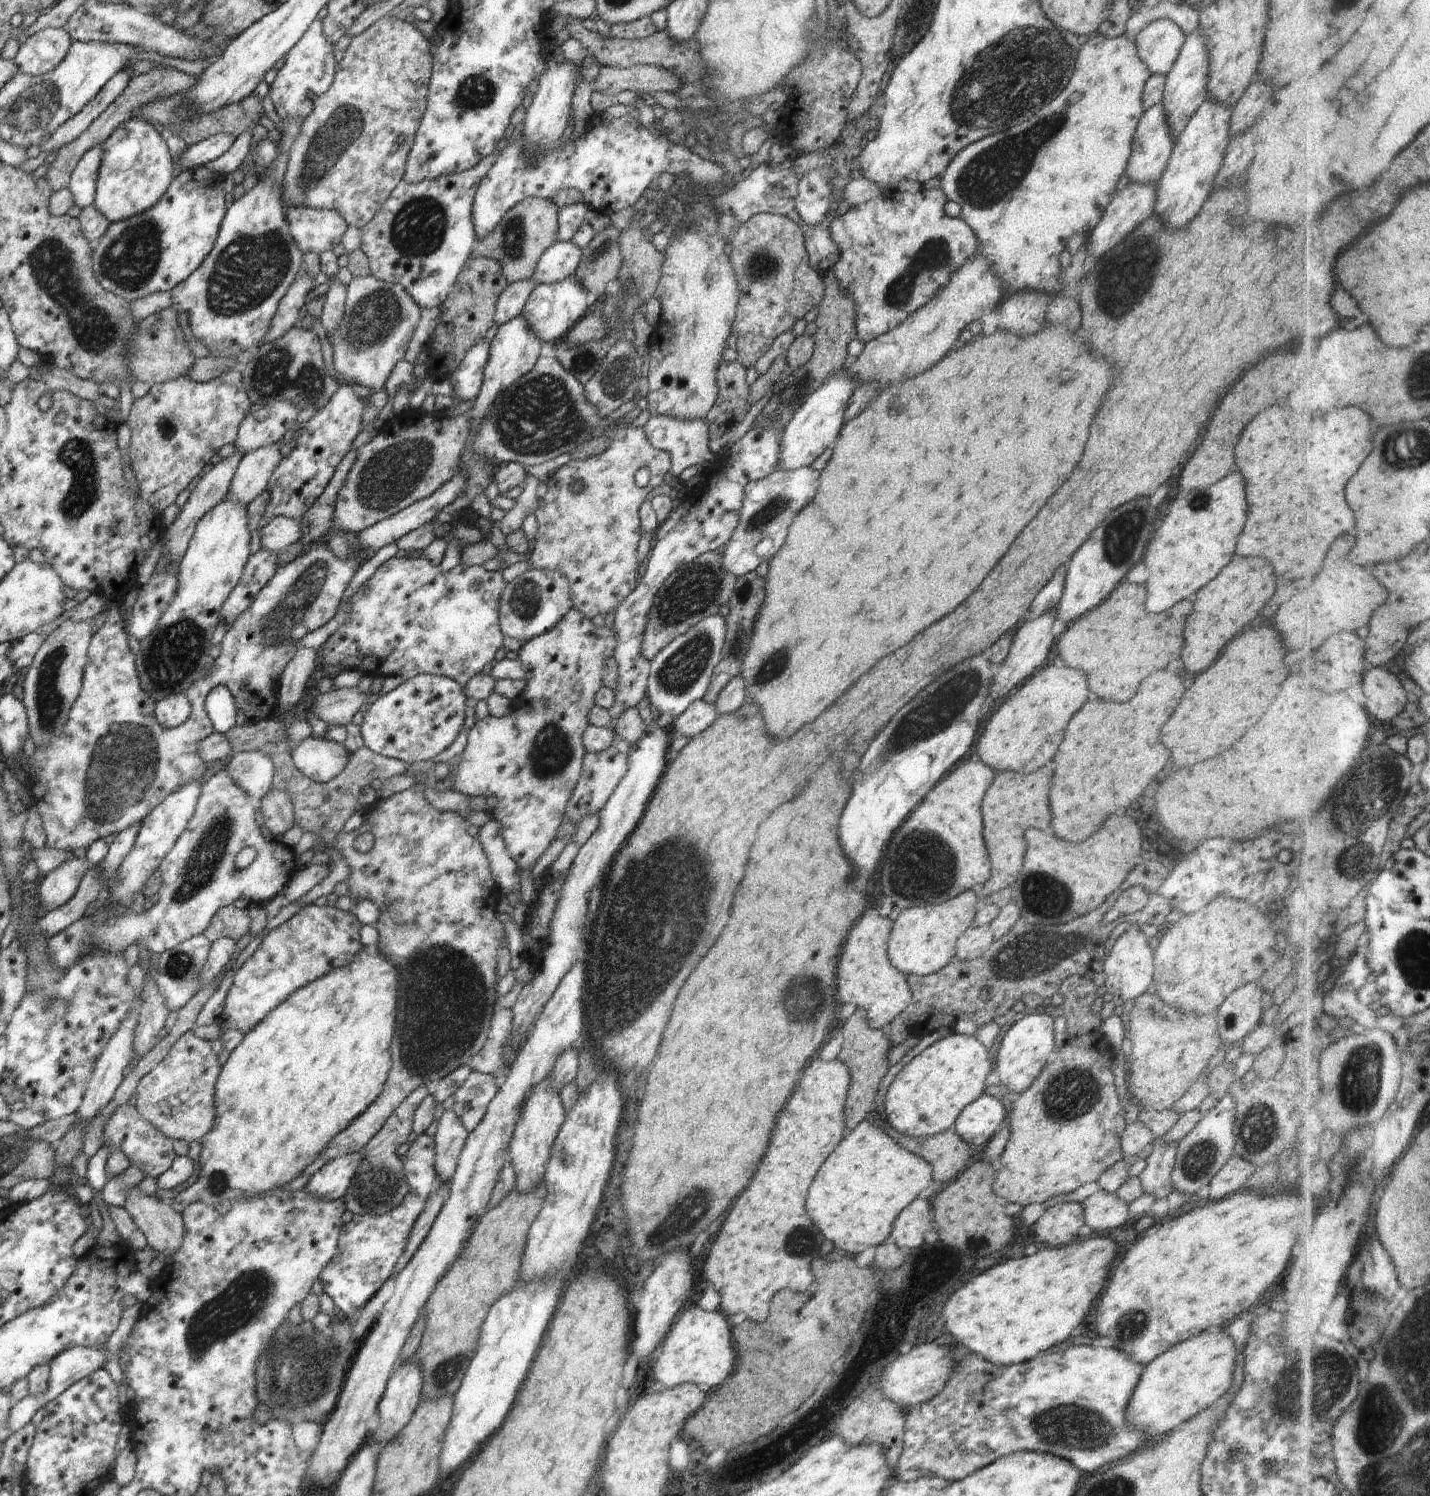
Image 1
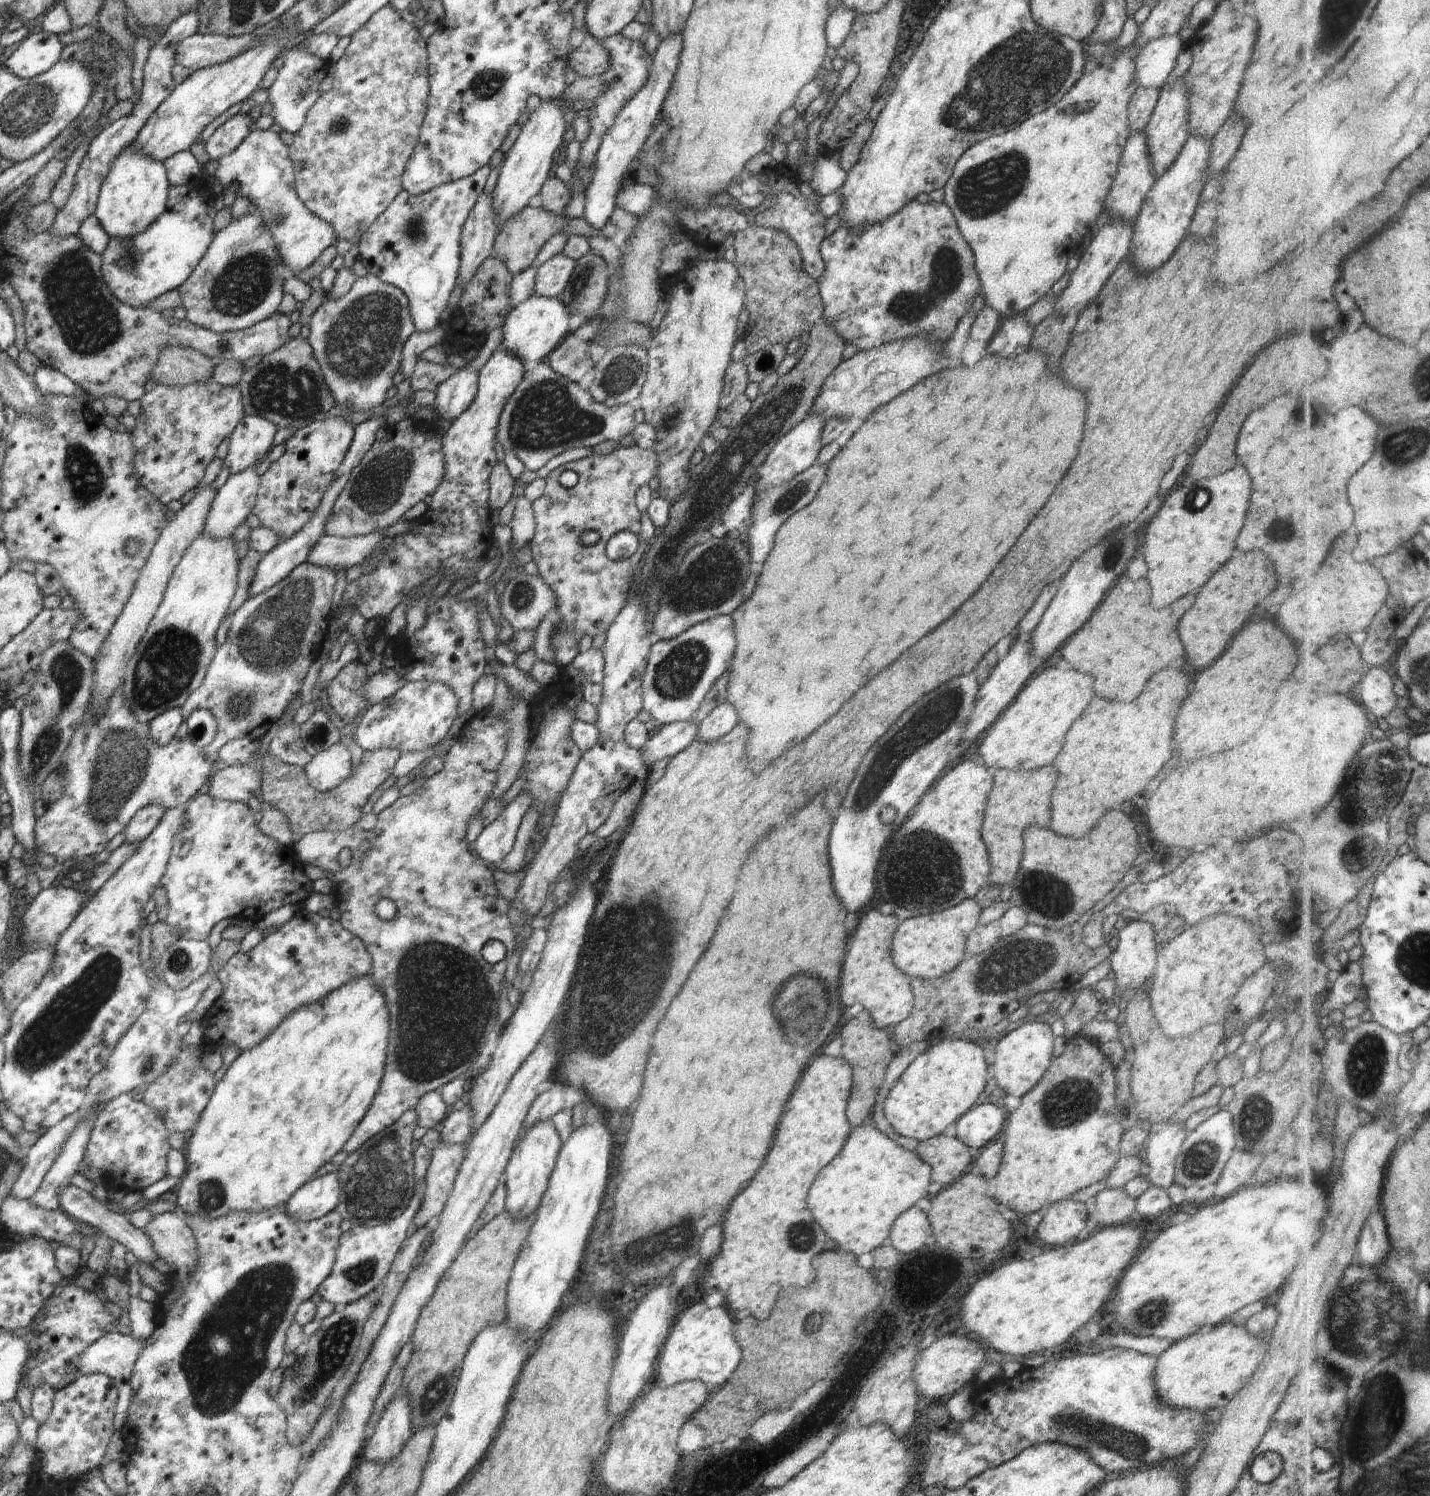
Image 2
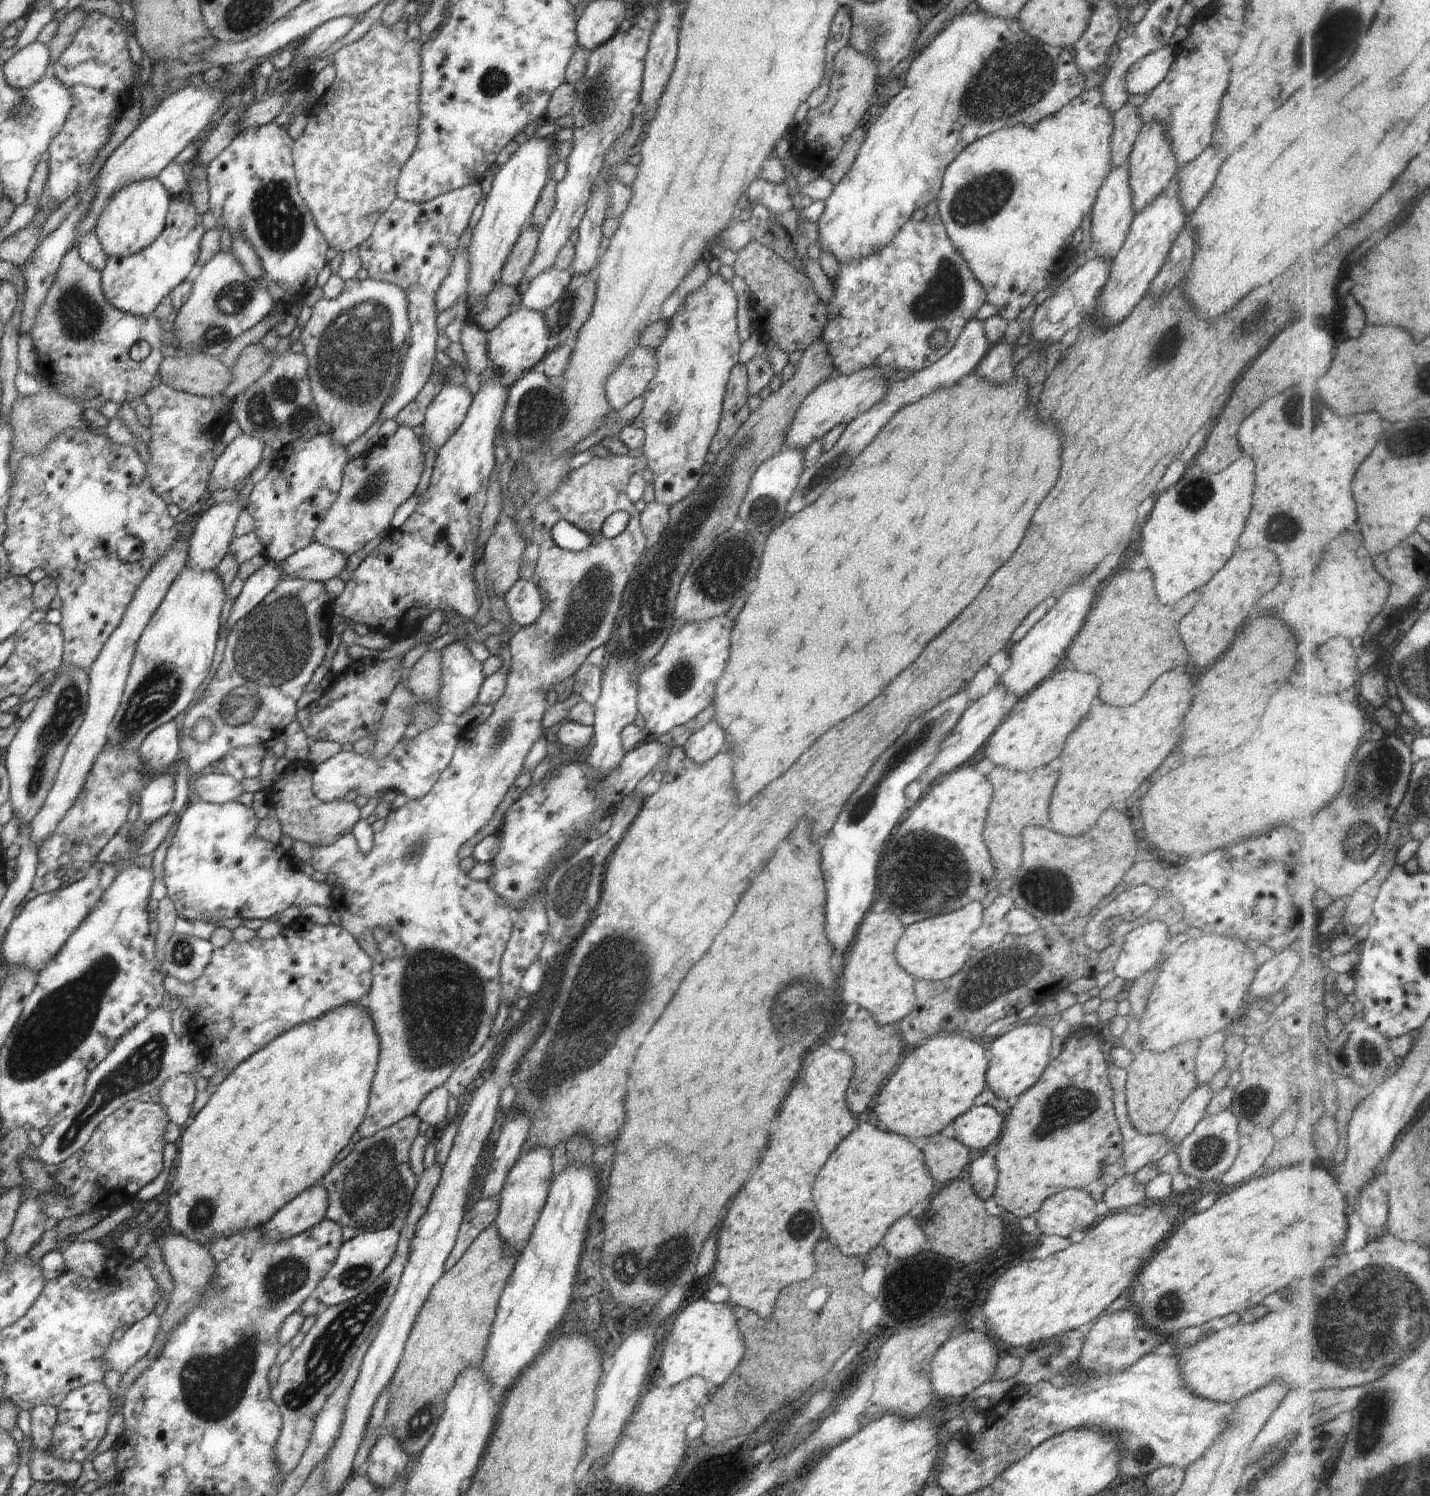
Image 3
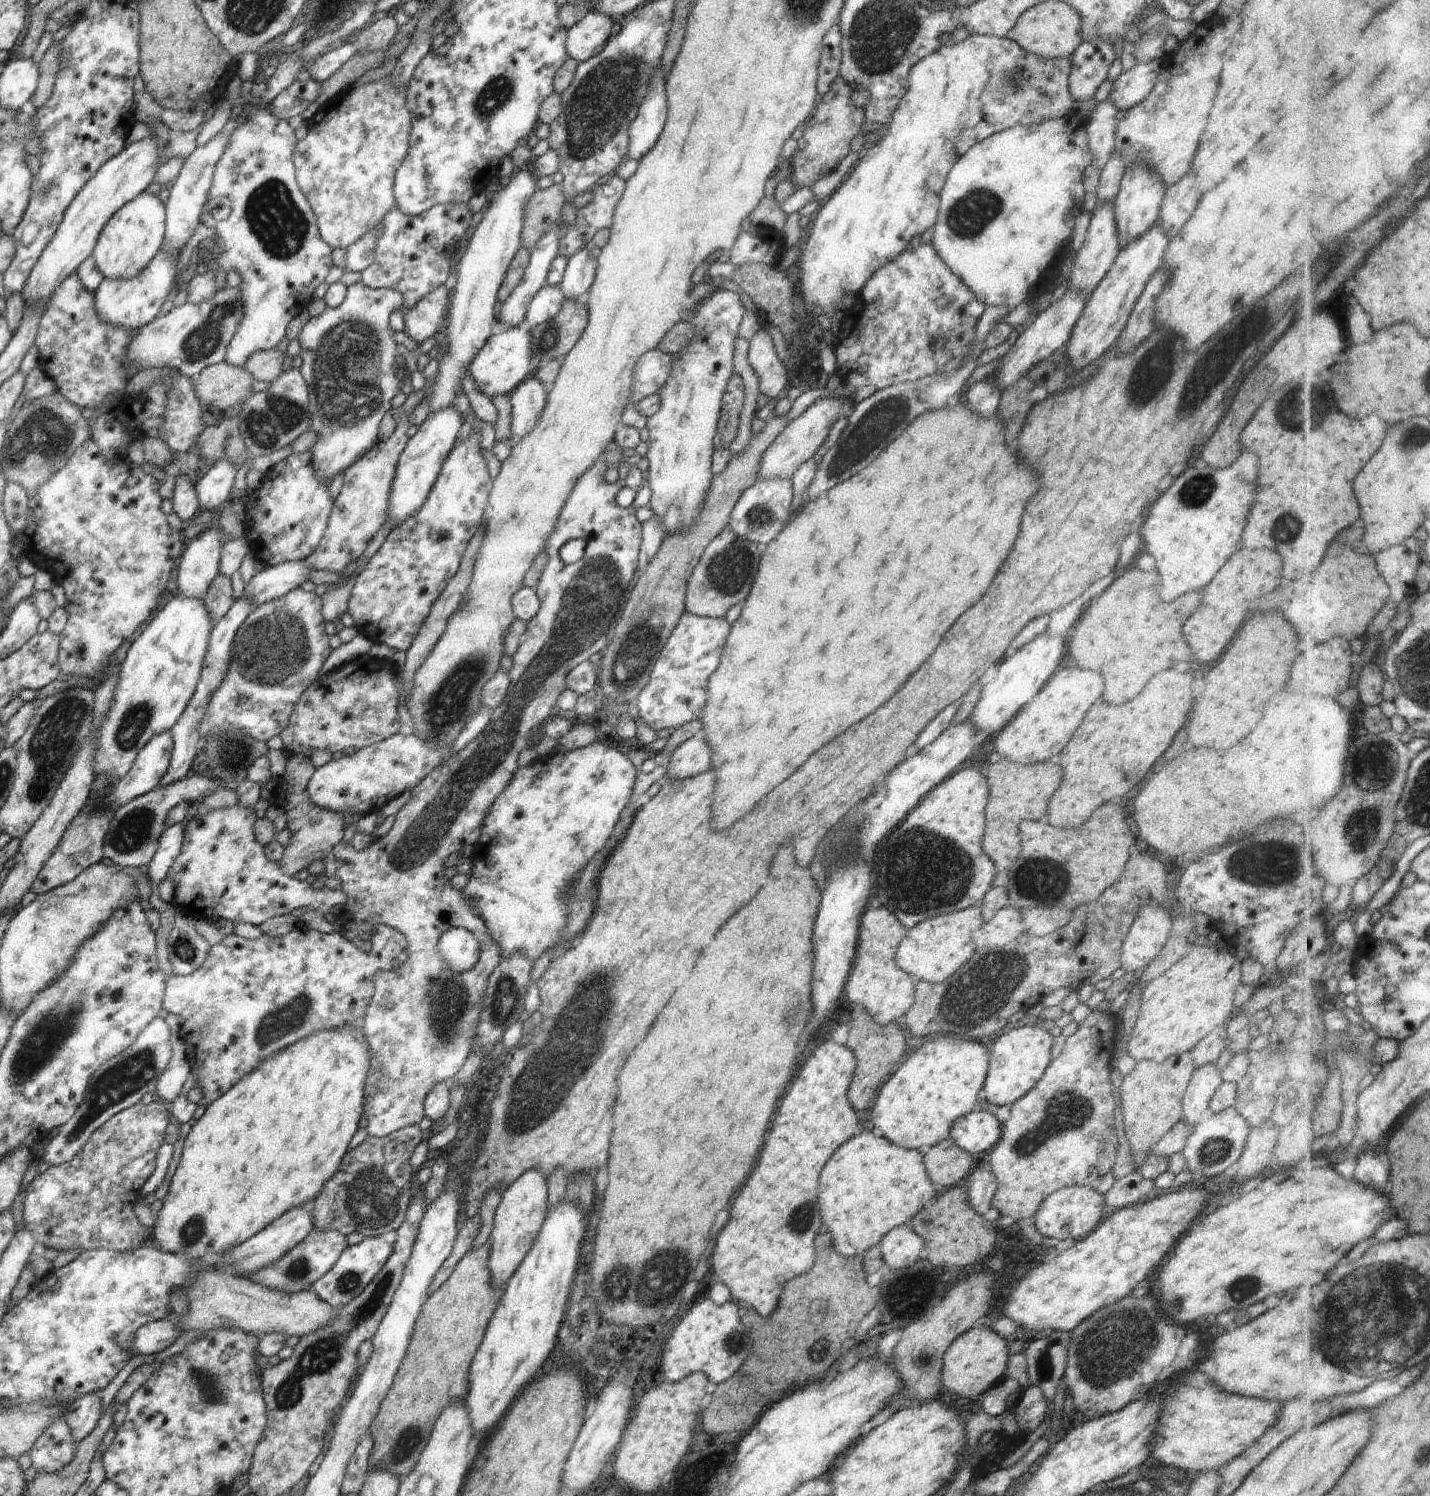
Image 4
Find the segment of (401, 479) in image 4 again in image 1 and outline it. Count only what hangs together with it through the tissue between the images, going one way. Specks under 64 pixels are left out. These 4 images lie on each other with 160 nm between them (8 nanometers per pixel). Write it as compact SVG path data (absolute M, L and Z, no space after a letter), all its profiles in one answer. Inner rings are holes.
M476 343L467 350L460 364L448 378L454 394L463 401L475 400L483 383L483 372L489 357L489 344Z

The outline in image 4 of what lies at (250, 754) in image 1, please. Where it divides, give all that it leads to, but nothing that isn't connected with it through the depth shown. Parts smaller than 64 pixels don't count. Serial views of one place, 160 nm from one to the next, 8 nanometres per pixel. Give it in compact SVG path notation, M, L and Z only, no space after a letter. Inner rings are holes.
M191 774L178 782L166 786L160 785L138 798L133 798L113 812L104 839L104 856L112 860L115 865L120 865L123 868L132 866L132 868L145 869L156 854L159 847L159 838L166 830L166 827L158 827L167 816L168 811L181 802L199 803L207 796L214 794L218 789L223 788L224 784L225 782L220 779Z

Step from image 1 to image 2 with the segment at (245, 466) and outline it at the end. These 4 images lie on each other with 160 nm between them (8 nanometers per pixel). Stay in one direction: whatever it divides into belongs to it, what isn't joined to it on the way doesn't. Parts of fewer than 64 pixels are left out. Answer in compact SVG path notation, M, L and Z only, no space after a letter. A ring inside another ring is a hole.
M254 467L230 475L226 483L214 495L203 534L213 539L225 539L246 521L256 502L260 476Z

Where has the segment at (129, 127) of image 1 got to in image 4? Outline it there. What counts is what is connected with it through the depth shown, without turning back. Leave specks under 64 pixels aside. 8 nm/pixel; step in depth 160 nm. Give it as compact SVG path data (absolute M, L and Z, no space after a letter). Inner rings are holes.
M140 193L112 216L100 233L93 260L96 268L109 279L130 280L144 270L163 246L165 205L159 196Z

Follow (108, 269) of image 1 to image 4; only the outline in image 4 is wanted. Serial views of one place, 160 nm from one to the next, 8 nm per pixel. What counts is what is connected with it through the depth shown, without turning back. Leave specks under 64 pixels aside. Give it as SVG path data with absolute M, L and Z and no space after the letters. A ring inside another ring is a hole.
M163 246L148 266L130 280L104 277L94 292L97 317L106 324L124 329L136 329L152 322L160 315L160 308L174 284L176 264L180 253L167 253Z

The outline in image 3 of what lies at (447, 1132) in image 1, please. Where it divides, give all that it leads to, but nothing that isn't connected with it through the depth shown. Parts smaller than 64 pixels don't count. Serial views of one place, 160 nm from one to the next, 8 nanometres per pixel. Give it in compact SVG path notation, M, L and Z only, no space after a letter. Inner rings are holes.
M434 1164L417 1178L410 1211L400 1225L396 1254L382 1274L357 1297L339 1305L327 1307L324 1312L321 1312L301 1345L292 1351L292 1356L283 1365L280 1365L280 1375L276 1384L271 1386L270 1396L279 1406L282 1415L282 1426L275 1444L277 1467L281 1479L285 1480L300 1462L311 1441L315 1418L333 1390L336 1390L340 1381L343 1380L360 1345L368 1340L373 1329L388 1310L399 1285L401 1274L408 1262L410 1241L414 1236L415 1226L424 1214L433 1190L439 1183L441 1168Z

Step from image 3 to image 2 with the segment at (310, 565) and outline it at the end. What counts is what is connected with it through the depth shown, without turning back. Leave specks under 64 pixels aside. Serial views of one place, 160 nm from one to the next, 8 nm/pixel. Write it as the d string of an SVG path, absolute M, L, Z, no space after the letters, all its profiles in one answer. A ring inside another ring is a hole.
M384 531L348 538L324 534L309 548L305 562L335 573L341 568L358 566L374 549L378 551L376 546L382 540Z

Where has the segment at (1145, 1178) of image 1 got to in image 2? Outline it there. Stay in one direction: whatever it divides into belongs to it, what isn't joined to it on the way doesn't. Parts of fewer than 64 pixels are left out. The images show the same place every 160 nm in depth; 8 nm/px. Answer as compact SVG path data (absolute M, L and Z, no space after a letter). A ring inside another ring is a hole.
M1181 1122L1158 1123L1148 1126L1146 1164L1151 1171L1147 1174L1152 1185L1168 1189L1175 1183L1175 1160L1188 1132Z

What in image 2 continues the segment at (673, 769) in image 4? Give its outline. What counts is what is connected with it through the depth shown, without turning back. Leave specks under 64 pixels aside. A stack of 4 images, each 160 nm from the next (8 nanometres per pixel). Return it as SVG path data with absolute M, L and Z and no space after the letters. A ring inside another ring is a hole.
M724 702L707 714L700 722L695 741L713 743L725 737L739 722L735 707Z

